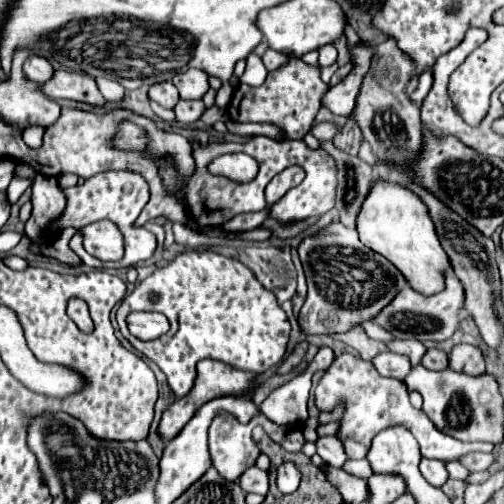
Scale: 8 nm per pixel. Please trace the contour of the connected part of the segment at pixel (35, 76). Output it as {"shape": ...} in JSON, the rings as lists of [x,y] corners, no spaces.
{"shape":[[[32,56],[24,62],[24,76],[28,80],[32,80],[38,86],[44,86],[52,76],[54,76],[54,68],[48,60],[42,60],[38,56]]]}

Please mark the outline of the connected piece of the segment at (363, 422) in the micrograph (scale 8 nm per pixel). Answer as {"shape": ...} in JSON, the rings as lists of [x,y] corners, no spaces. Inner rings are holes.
{"shape":[[[340,354],[338,358],[334,358],[330,368],[320,378],[314,398],[316,398],[316,406],[320,412],[332,412],[338,404],[346,406],[346,410],[340,418],[340,430],[336,436],[340,438],[346,456],[354,458],[354,460],[364,458],[366,452],[370,450],[372,438],[378,432],[382,432],[384,428],[392,428],[392,426],[410,428],[412,436],[420,444],[420,454],[424,458],[438,458],[438,460],[446,462],[446,460],[458,460],[466,452],[474,452],[474,450],[492,452],[492,448],[494,448],[490,442],[464,444],[464,442],[458,442],[458,440],[438,432],[434,428],[434,424],[428,420],[428,416],[410,404],[408,388],[404,382],[380,376],[372,362],[364,362],[362,358],[356,358],[352,354]]]}

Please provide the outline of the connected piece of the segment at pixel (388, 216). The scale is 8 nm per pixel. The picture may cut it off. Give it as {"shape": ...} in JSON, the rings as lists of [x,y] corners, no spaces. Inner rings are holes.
{"shape":[[[390,182],[376,184],[374,192],[370,192],[362,212],[358,214],[356,228],[362,244],[392,262],[406,278],[410,288],[424,296],[438,294],[442,288],[446,288],[444,274],[452,270],[452,264],[440,246],[434,222],[430,220],[426,206],[418,196],[414,196],[414,192]]]}

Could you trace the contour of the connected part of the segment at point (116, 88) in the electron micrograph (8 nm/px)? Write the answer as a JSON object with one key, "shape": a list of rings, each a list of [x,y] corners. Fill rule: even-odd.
{"shape":[[[96,78],[96,84],[100,88],[100,92],[104,94],[104,98],[108,102],[114,102],[114,104],[120,104],[122,98],[124,98],[124,90],[118,82],[114,80],[108,80],[108,78]]]}

